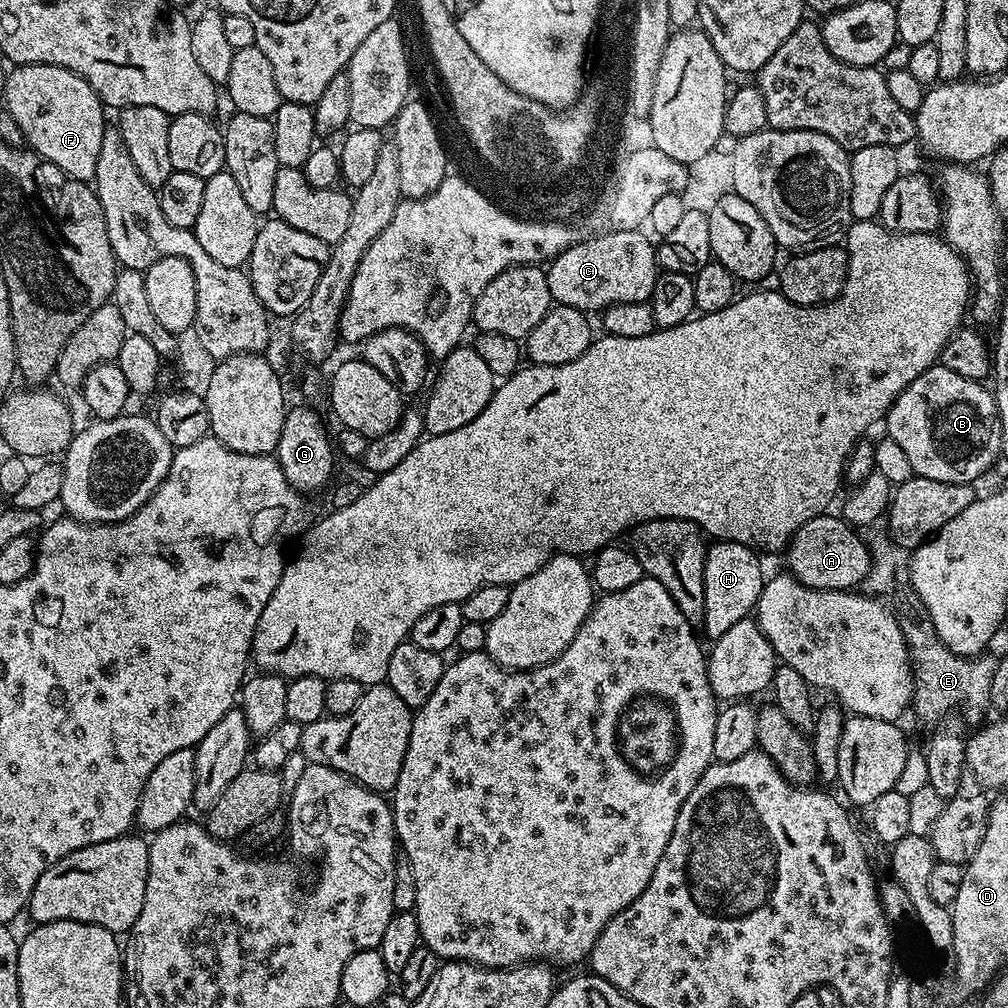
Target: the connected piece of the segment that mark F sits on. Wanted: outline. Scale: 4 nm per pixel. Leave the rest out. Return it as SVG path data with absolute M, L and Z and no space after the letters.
M21 64L11 70L13 72L4 80L2 104L21 127L25 145L31 151L37 152L44 160L61 168L67 176L85 182L95 181L98 170L98 149L102 147L106 127L106 121L104 121L106 108L100 103L100 95L78 74L53 64Z

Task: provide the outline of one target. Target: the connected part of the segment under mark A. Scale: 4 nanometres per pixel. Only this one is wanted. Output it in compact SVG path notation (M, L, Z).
M825 514L810 518L786 545L787 571L795 580L818 590L855 589L863 585L870 570L871 554L865 537L839 515Z

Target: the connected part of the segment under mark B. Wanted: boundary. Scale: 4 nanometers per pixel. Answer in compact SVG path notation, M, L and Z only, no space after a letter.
M933 366L898 394L886 417L886 436L902 446L915 475L934 478L934 482L972 484L996 459L1001 459L1002 426L996 397L984 387L981 381Z

